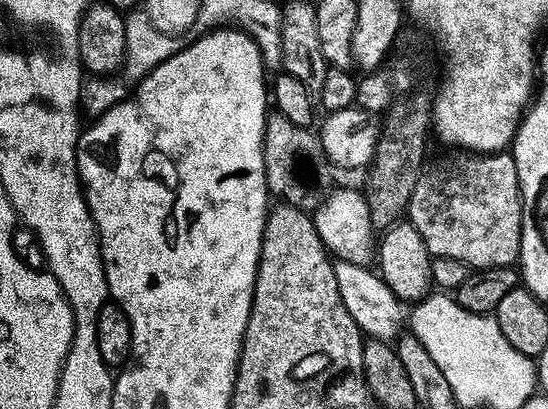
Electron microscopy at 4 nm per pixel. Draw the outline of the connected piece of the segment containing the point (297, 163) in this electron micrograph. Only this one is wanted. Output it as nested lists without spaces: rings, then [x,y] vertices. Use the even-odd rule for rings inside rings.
[[[274,112],[265,135],[265,184],[274,198],[306,211],[316,211],[333,192],[334,165],[323,151],[321,138],[309,129],[290,125],[282,113]]]

